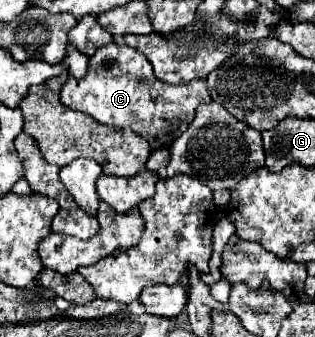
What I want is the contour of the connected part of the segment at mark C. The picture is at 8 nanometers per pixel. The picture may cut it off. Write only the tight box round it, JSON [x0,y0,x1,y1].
[60,44,212,150]

